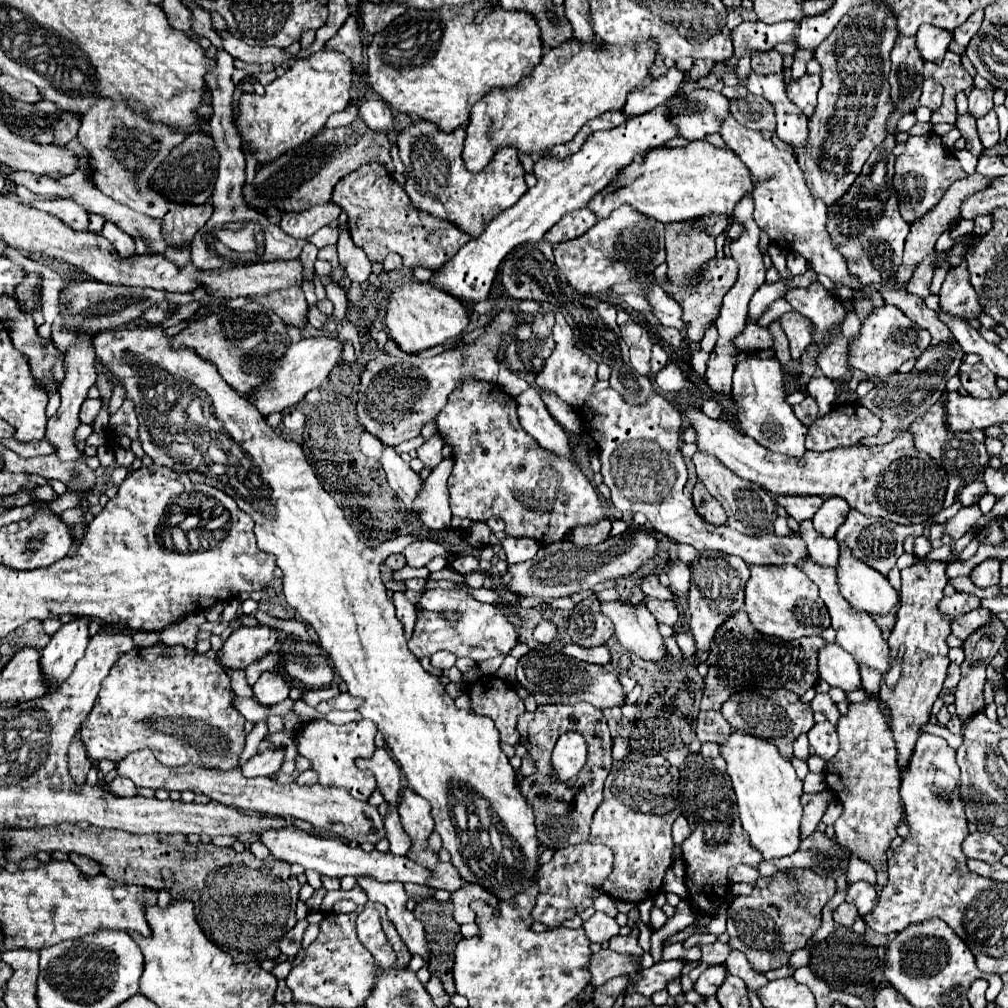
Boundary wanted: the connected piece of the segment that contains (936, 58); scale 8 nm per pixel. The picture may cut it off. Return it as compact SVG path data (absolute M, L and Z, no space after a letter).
M922 25L916 33L916 47L924 61L942 63L944 53L948 51L948 43L952 39L950 31L942 31L940 27Z

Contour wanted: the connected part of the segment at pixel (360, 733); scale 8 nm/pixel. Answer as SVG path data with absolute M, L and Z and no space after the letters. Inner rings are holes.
M312 719L296 729L294 741L298 755L306 757L312 763L312 769L318 773L318 783L324 787L342 787L354 799L368 801L370 793L376 789L374 773L368 769L358 769L356 759L370 759L376 745L374 745L376 725L370 719L360 719L348 725L334 725L326 719Z

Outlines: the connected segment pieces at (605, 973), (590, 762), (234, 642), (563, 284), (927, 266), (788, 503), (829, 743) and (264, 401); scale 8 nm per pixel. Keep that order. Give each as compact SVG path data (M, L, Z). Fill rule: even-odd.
M610 949L606 951L600 951L596 955L590 957L590 983L594 987L618 977L618 975L634 975L636 973L636 965L630 961L628 955L620 955L620 953L614 953Z
M588 703L578 705L540 705L534 713L522 713L518 717L520 743L528 749L528 755L534 759L536 773L520 779L520 791L532 803L536 815L538 839L542 845L552 849L562 849L574 843L584 843L590 833L592 815L602 803L604 781L610 775L612 767L612 737L608 723L602 711L590 707ZM576 731L586 739L588 759L584 769L568 781L558 781L552 771L552 749L562 733Z
M242 627L236 629L216 653L222 667L230 671L246 669L272 651L278 641L278 631L270 627Z
M538 241L538 243L518 245L502 263L502 285L508 291L508 295L514 299L522 299L522 301L532 299L532 301L540 301L540 303L556 307L566 317L568 325L574 329L578 347L582 347L594 361L606 363L612 369L610 387L620 391L628 403L644 403L654 387L648 377L638 375L634 367L630 367L628 347L616 323L616 307L606 301L576 293L568 285L564 275L554 269L556 269L556 263L554 263L550 243Z
M934 255L926 257L918 269L914 271L912 279L908 281L906 285L906 291L910 295L916 295L916 297L928 297L930 295L930 281L932 281L932 263L934 263Z
M778 497L776 503L782 505L794 521L804 523L812 519L812 515L820 509L824 499L822 497Z
M830 721L816 723L816 727L808 731L807 737L810 739L810 745L814 747L816 755L822 757L824 761L830 761L836 755L838 735L836 735L836 727L830 725Z
M320 335L302 339L288 347L282 363L276 367L276 373L270 381L262 383L262 391L254 391L250 401L258 407L262 415L270 415L274 411L284 411L296 405L310 389L318 389L330 375L334 367L338 367L340 357L344 353L344 339L338 335Z

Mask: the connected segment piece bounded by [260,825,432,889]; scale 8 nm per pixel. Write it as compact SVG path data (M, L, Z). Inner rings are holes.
M294 825L286 827L286 831L264 831L262 835L262 843L270 849L270 853L282 861L288 863L298 863L304 869L314 869L320 875L328 875L328 877L344 877L344 875L352 875L352 877L372 877L378 881L400 881L400 883L416 883L420 887L432 889L428 885L432 873L426 871L424 867L420 867L418 863L410 861L408 857L398 857L392 855L390 851L380 853L380 851L364 851L362 847L348 847L344 845L340 839L324 839L324 837L316 837L310 835Z

